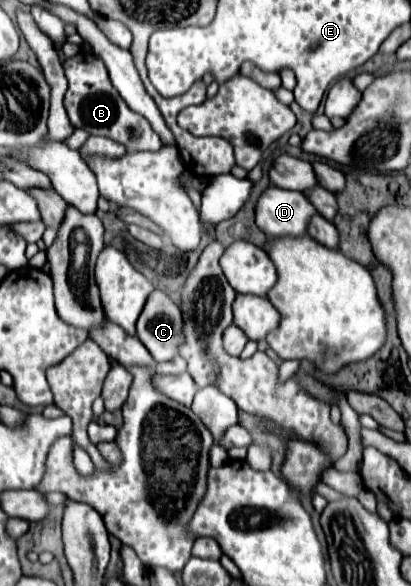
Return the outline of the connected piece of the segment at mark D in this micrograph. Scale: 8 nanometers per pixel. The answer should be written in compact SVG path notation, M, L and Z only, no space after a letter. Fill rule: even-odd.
M270 186L256 204L256 224L268 238L306 236L316 208L302 192Z

